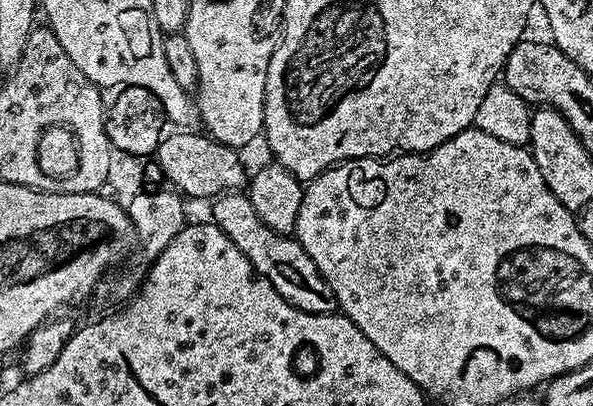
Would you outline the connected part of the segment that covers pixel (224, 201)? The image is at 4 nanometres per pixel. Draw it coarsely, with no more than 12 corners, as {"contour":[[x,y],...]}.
{"contour":[[246,193],[210,203],[219,226],[279,295],[336,313],[333,288],[298,238],[279,235]]}

